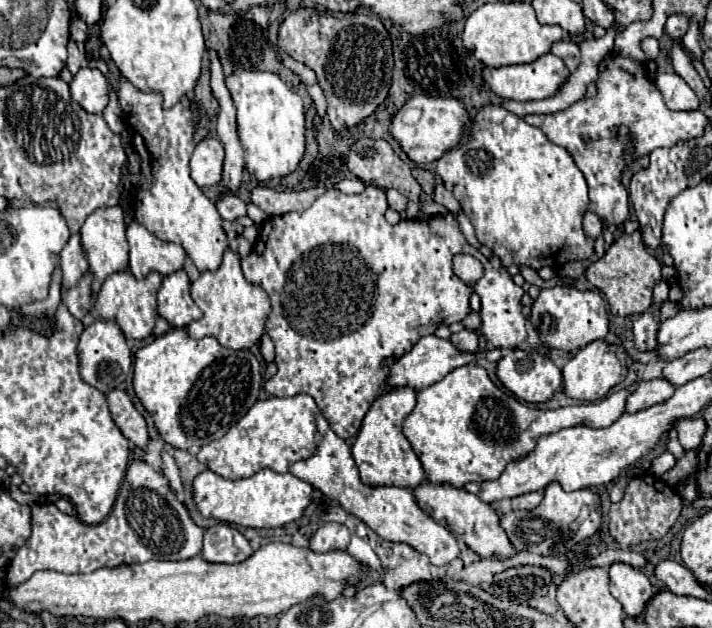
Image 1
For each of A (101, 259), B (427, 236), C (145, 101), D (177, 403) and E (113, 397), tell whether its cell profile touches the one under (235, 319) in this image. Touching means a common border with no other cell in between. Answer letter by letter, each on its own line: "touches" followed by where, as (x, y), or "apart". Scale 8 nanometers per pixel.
A: apart
B: touches (262, 288)
C: touches (218, 267)
D: touches (217, 341)
E: apart

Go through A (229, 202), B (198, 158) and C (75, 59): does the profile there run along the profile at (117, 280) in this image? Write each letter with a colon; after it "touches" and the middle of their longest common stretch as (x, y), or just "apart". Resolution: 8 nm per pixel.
A: apart
B: apart
C: apart

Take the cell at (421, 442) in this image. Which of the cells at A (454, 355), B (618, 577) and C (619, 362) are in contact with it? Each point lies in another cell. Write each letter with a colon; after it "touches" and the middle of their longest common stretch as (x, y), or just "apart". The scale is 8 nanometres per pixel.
A: touches (445, 375)
B: apart
C: touches (597, 400)

